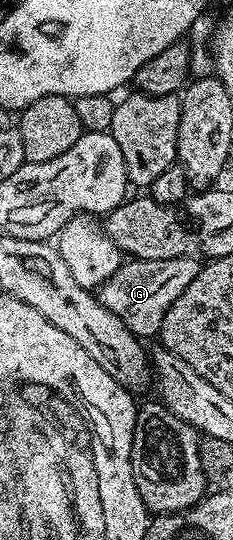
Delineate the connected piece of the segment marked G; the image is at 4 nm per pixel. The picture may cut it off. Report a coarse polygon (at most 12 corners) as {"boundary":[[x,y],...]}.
{"boundary":[[192,256],[127,259],[96,299],[135,336],[157,337],[188,290]]}

